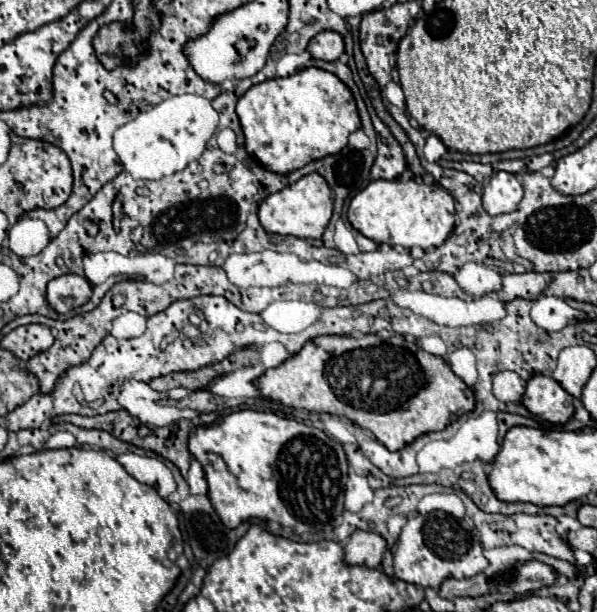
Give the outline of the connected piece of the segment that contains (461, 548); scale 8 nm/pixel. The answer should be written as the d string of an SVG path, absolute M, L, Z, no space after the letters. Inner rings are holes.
M434 512L428 516L412 516L408 518L402 534L398 538L398 550L394 552L394 578L418 584L440 588L440 584L454 576L454 578L468 578L488 568L488 560L482 554L480 538L468 518L456 520L450 514Z

